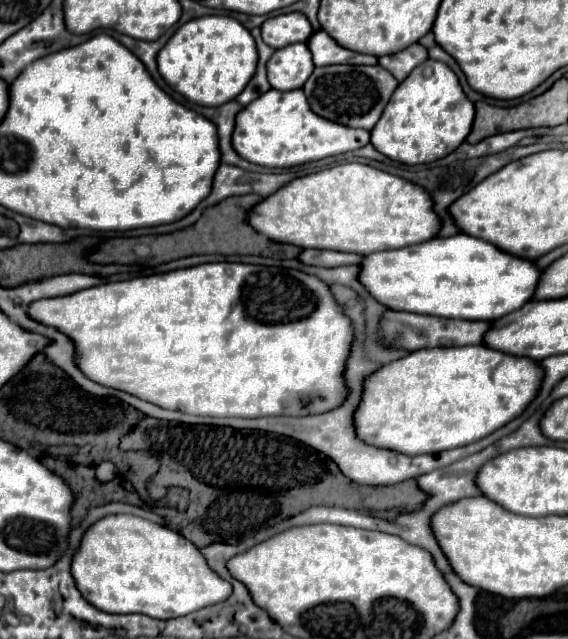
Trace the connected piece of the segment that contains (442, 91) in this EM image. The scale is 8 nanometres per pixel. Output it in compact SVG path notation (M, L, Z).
M428 58L402 80L372 130L372 146L402 164L428 164L448 156L468 136L474 120L474 104L460 88L456 74L438 60Z

